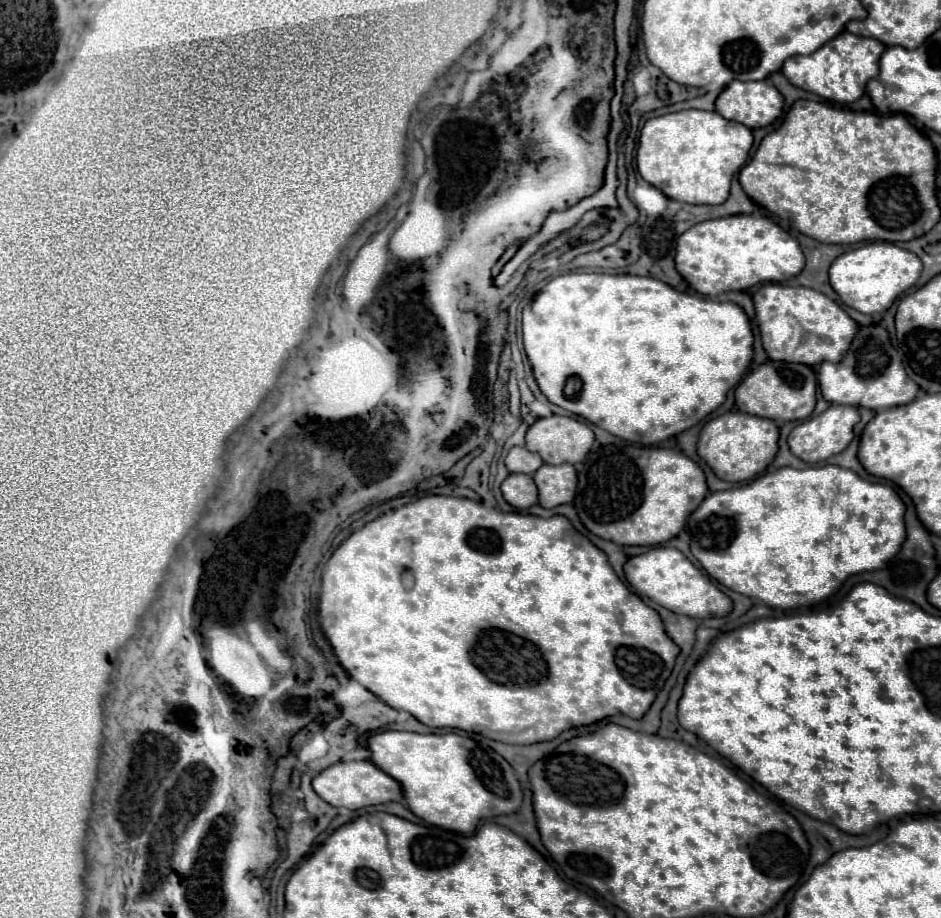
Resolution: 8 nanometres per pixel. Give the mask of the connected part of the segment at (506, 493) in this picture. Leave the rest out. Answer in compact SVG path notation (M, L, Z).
M509 474L501 484L503 498L519 510L537 504L537 486L529 474Z

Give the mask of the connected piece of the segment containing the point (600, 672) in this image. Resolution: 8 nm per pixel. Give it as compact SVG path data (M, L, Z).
M455 496L419 498L403 508L371 520L343 540L341 546L331 554L321 578L319 616L321 628L341 666L353 680L363 684L379 700L395 710L413 714L419 722L431 728L459 728L505 744L535 744L553 740L563 730L587 726L617 712L631 718L641 718L649 710L659 688L669 678L679 654L675 642L665 634L659 614L623 586L609 566L607 556L583 534L579 534L565 516L539 518L517 512L505 514L495 508L485 508L469 498Z

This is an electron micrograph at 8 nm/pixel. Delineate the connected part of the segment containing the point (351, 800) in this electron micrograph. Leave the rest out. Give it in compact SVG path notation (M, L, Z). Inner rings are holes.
M369 760L337 762L337 764L325 768L323 772L319 772L311 780L311 786L313 786L313 790L317 792L319 798L323 798L327 804L331 804L335 808L357 810L357 808L365 808L365 806L373 806L373 804L387 804L387 802L403 800L399 782L393 780L391 776L387 776L383 770L379 770Z

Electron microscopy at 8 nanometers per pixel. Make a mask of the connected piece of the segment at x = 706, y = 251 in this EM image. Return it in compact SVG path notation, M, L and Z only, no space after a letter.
M756 213L705 220L677 240L677 272L703 296L729 290L749 290L761 282L785 282L805 266L799 242L779 224Z

